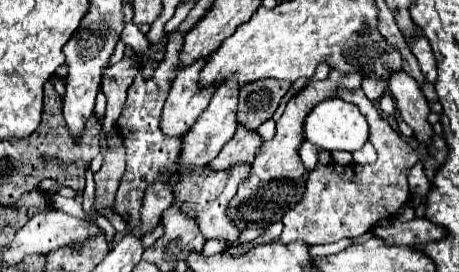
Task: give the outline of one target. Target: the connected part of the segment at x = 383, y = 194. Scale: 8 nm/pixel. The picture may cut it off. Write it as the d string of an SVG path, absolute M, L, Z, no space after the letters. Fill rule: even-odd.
M338 89L336 97L360 107L362 115L370 123L370 143L378 151L378 161L370 165L316 165L308 177L304 199L282 219L282 243L306 241L310 245L334 243L344 237L360 237L368 233L376 223L396 217L398 209L408 201L408 171L418 163L418 151L396 133L388 121L384 121L374 103L362 89Z

